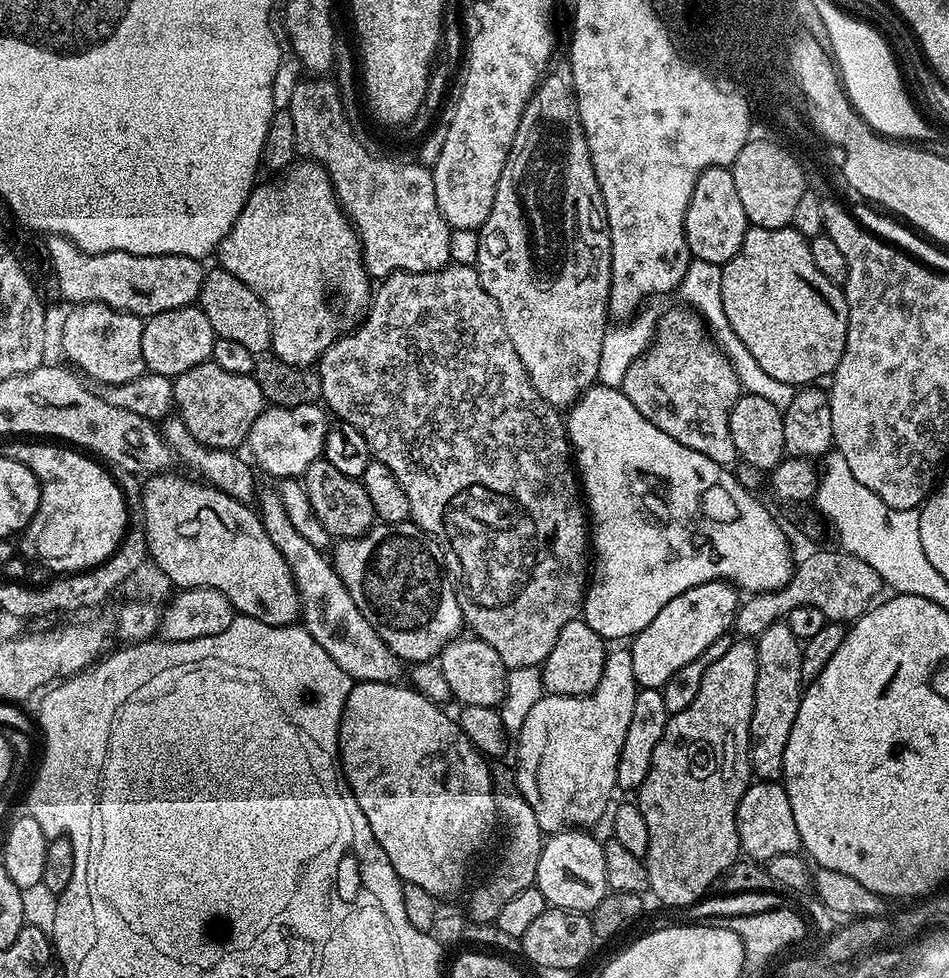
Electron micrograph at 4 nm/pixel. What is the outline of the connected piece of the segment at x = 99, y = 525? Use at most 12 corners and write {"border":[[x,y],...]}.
{"border":[[60,442],[9,444],[40,483],[19,537],[52,574],[109,560],[130,527],[115,475]]}

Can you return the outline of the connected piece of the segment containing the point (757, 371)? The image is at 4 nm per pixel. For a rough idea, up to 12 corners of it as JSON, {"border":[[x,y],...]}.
{"border":[[693,259],[678,296],[703,315],[747,395],[785,410],[797,389],[770,378],[722,310],[719,264]]}

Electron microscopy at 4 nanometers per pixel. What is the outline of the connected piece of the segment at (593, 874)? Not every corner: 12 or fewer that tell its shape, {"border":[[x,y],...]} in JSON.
{"border":[[551,833],[534,887],[549,906],[588,914],[608,895],[604,844]]}

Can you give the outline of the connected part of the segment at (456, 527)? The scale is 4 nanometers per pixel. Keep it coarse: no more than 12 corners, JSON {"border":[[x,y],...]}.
{"border":[[473,265],[383,277],[323,403],[508,670],[581,615],[561,409]]}

